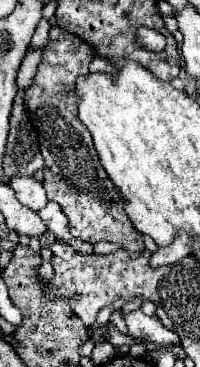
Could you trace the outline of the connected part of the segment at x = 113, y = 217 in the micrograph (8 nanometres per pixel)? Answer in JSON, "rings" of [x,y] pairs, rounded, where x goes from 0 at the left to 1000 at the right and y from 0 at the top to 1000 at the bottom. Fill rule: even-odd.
{"rings":[[[265,71],[250,117],[220,128],[210,166],[170,204],[160,237],[130,248],[130,286],[150,330],[190,362],[200,417],[220,433],[220,515],[260,548],[280,548],[350,602],[350,635],[410,657],[600,662],[630,684],[710,684],[720,657],[620,575],[590,515],[500,450],[490,417],[460,395],[460,368],[390,324],[380,210],[440,199],[440,177],[470,161],[450,123],[400,104]]]}

